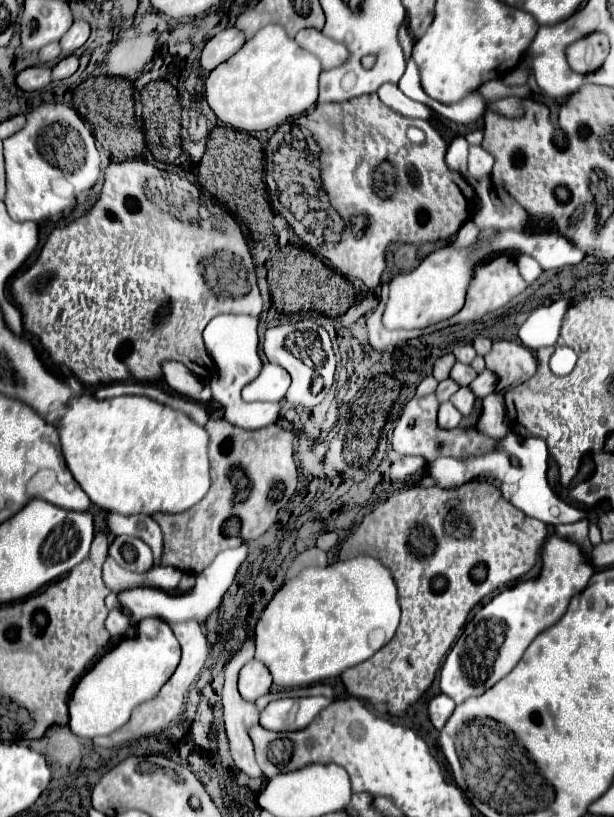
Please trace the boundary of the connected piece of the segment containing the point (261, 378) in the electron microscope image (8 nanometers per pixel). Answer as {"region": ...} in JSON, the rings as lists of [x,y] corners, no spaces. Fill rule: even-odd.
{"region":[[[264,361],[260,375],[242,389],[244,401],[282,401],[290,387],[290,375],[268,361]]]}

